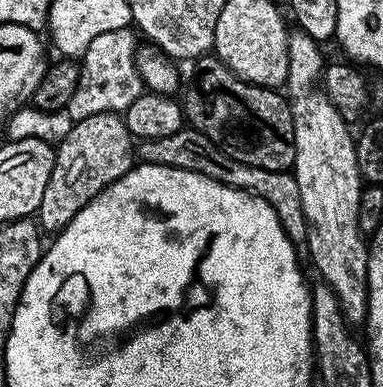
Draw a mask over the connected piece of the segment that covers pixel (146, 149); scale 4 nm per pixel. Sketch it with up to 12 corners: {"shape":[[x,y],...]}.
{"shape":[[186,128],[138,141],[142,163],[207,176],[275,208],[294,246],[309,241],[297,178],[255,168]]}

